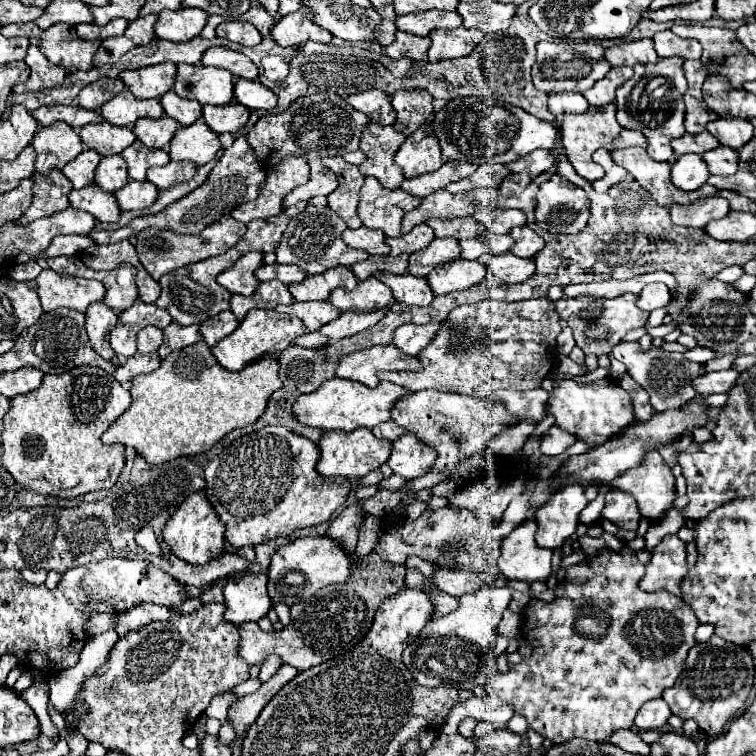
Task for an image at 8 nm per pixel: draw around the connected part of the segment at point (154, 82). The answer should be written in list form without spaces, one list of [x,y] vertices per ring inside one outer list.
[[[163,62],[157,66],[145,66],[139,70],[125,70],[119,78],[129,86],[135,98],[161,98],[165,92],[173,90],[175,64]]]

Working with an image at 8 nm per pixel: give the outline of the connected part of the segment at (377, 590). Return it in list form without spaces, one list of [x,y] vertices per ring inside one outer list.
[[[375,552],[365,558],[355,558],[351,564],[351,580],[321,588],[307,600],[291,606],[291,622],[281,632],[263,632],[257,622],[241,624],[239,652],[247,660],[247,664],[261,666],[269,654],[277,654],[285,664],[291,664],[297,670],[309,670],[311,666],[323,664],[359,644],[359,640],[363,640],[363,636],[369,632],[379,604],[385,598],[397,594],[403,584],[403,566],[387,564]]]

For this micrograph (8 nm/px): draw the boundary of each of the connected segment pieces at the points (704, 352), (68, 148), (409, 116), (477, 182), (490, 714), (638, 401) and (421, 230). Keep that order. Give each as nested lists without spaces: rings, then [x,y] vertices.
[[[693,348],[693,350],[687,350],[687,352],[685,352],[687,360],[695,360],[695,362],[699,362],[699,364],[705,364],[707,360],[713,360],[713,358],[715,358],[713,354],[715,354],[715,352],[713,352],[713,350],[709,352],[709,348]]]
[[[51,124],[51,128],[39,128],[33,146],[37,152],[35,170],[39,174],[49,174],[53,168],[63,168],[67,162],[83,152],[83,142],[79,134],[69,124]]]
[[[399,90],[391,96],[391,104],[397,110],[395,130],[409,136],[433,116],[433,98],[427,90]]]
[[[497,162],[483,164],[473,172],[473,176],[451,182],[451,184],[447,184],[445,190],[451,192],[451,194],[467,192],[467,190],[475,190],[475,188],[493,188],[493,190],[497,190],[507,174],[509,174],[509,168],[505,164],[497,164]]]
[[[485,694],[481,698],[473,696],[465,702],[457,702],[451,708],[451,712],[445,716],[445,722],[443,722],[441,730],[445,734],[455,734],[457,726],[465,718],[473,718],[477,722],[481,722],[481,720],[489,722],[493,728],[507,726],[511,716],[513,716],[513,708],[509,704],[503,704],[497,696],[493,696],[493,694]]]
[[[627,372],[623,374],[623,378],[619,378],[619,384],[631,396],[631,402],[635,408],[635,418],[649,420],[649,416],[653,416],[653,408],[651,408],[651,402],[647,400],[647,392],[643,392],[643,388],[639,388],[639,384],[635,384],[635,380],[631,380],[631,376],[627,376]]]
[[[417,224],[411,232],[401,234],[399,238],[387,238],[385,242],[391,246],[391,256],[399,256],[403,252],[413,254],[421,248],[427,248],[427,244],[435,238],[433,230],[427,224]]]

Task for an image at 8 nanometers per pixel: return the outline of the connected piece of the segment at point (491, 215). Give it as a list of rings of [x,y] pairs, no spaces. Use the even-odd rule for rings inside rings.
[[[491,208],[481,210],[473,214],[479,222],[483,222],[491,232],[495,234],[509,234],[511,228],[525,224],[525,212],[521,210],[503,210],[503,208]]]

